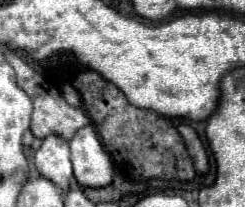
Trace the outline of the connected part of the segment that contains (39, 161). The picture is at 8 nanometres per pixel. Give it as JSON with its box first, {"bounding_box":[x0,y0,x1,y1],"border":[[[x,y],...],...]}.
{"bounding_box":[35,135,73,191],"border":[[[57,135],[45,137],[41,149],[35,153],[35,167],[41,177],[67,191],[73,177],[73,167],[69,163],[69,143]]]}

